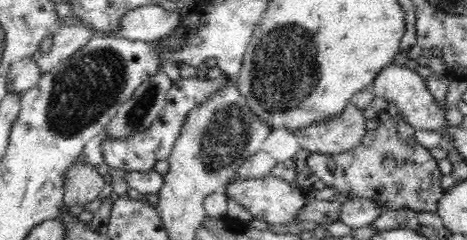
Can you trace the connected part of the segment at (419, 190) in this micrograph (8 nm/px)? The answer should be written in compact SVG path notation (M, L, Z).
M387 111L378 112L376 117L379 120L377 128L367 131L361 142L351 150L337 154L311 153L306 158L311 172L323 180L325 186L335 188L341 194L347 194L350 199L370 198L387 210L410 208L417 213L420 211L436 213L438 200L444 194L441 187L442 173L439 171L437 159L413 135L401 138L397 133L395 119Z

